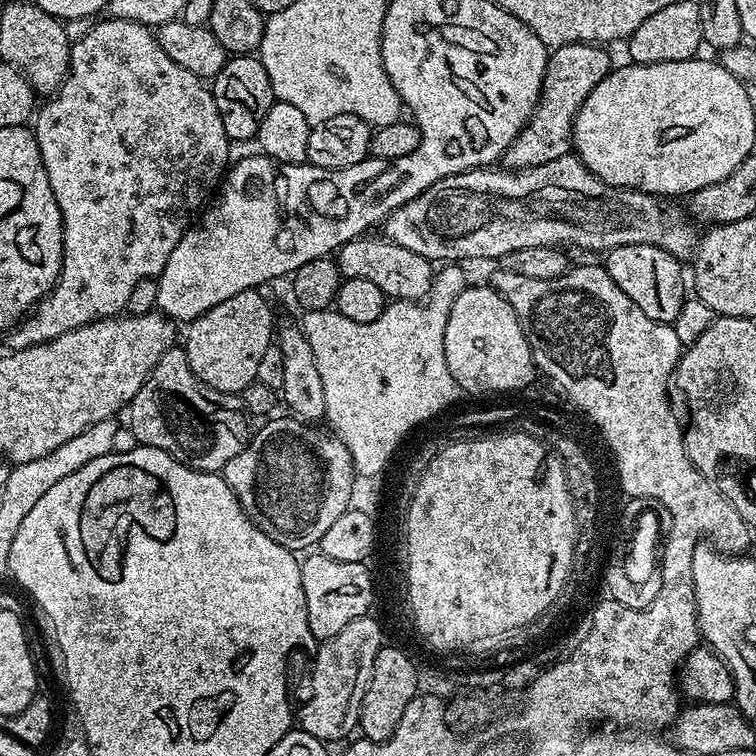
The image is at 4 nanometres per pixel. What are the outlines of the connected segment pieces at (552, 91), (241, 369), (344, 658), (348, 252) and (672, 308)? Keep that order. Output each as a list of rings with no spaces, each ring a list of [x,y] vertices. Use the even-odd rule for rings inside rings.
[[[567,44],[551,49],[546,62],[544,85],[528,124],[518,134],[516,141],[504,151],[502,164],[505,169],[519,170],[554,162],[554,158],[569,155],[572,145],[572,124],[578,110],[586,102],[590,90],[613,71],[614,63],[608,57],[609,49],[598,44]]]
[[[255,288],[242,290],[242,294],[234,294],[234,298],[226,298],[226,302],[218,302],[218,306],[206,310],[197,320],[187,325],[188,333],[185,336],[183,333],[182,347],[190,370],[194,370],[194,374],[199,380],[206,382],[206,386],[219,392],[242,394],[246,386],[255,382],[262,354],[266,354],[266,350],[274,344],[272,308],[262,293],[263,291]]]
[[[369,614],[354,618],[354,622],[349,622],[344,629],[338,630],[338,634],[319,645],[316,661],[312,664],[312,693],[298,708],[299,731],[314,734],[314,738],[325,742],[347,741],[353,735],[351,732],[357,731],[362,698],[374,670],[374,658],[378,658],[378,650],[386,644],[385,629],[374,617]]]
[[[376,234],[362,235],[338,249],[334,259],[341,277],[345,280],[366,278],[376,283],[378,290],[382,290],[385,297],[392,300],[423,301],[434,288],[433,261],[422,258],[422,254],[414,254],[414,250],[406,250],[406,246],[398,246],[379,235],[374,235]]]
[[[649,244],[618,246],[607,253],[606,260],[610,278],[614,278],[618,290],[622,290],[622,294],[626,294],[646,318],[654,318],[654,322],[663,324],[674,323],[686,299],[686,272],[680,269],[683,268],[681,261],[666,250]]]

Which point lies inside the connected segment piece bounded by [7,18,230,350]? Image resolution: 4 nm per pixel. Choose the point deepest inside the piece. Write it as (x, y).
(132, 143)

